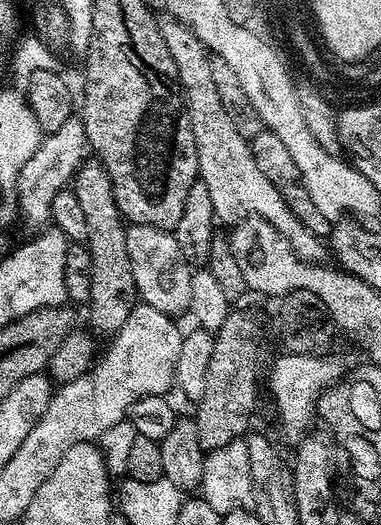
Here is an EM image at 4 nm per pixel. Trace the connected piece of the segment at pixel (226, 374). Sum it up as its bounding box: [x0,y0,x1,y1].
[194,310,264,453]

